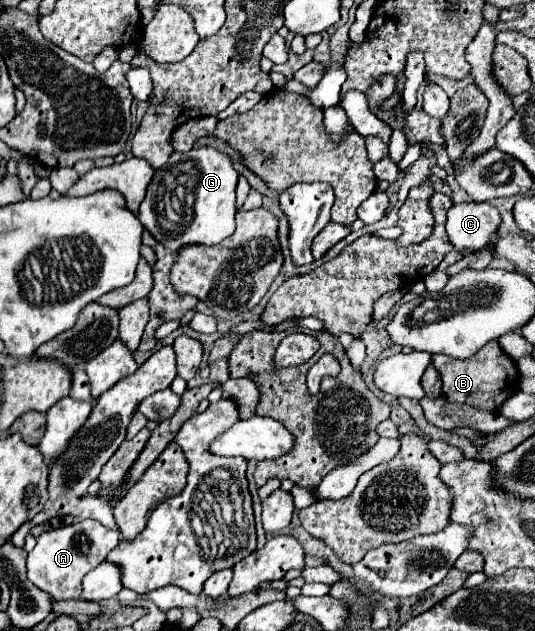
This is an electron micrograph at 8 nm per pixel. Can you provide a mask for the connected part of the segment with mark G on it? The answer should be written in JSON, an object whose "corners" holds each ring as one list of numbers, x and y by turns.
{"corners":[[195,146,189,152,173,152,165,168,159,168,149,184,147,196,139,208,141,224,153,238,177,252,185,244,215,246,235,230,237,212,237,170,231,156,215,146]]}

